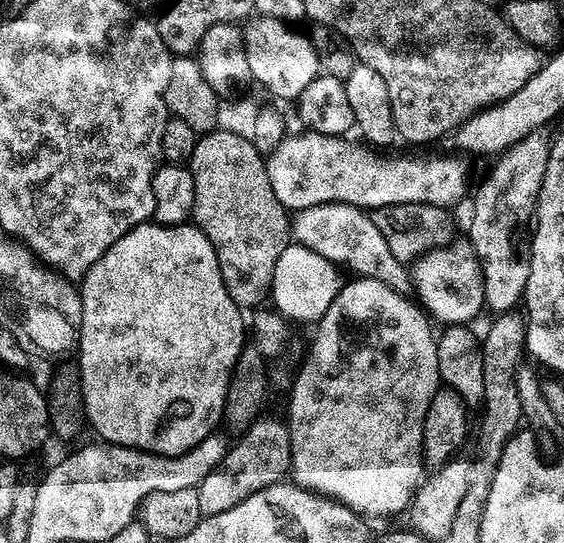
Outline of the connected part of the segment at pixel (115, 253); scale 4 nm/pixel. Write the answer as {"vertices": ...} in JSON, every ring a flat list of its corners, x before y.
{"vertices":[[154,222,138,224,133,230,129,230,129,234,117,238,117,242,113,242,113,246,109,246,109,250,105,250,105,254,101,254,101,258,97,258,97,262,93,262,91,269,83,275,81,287,79,288,79,297,81,298,81,326,79,327,79,342,77,345,77,353,79,352,77,365,79,367,80,386,83,391,83,416,85,417,86,423,91,423,91,428,99,435,96,437,100,441,109,444,119,444,123,448,137,448,141,452,154,452,156,456,180,456,196,448,206,436,212,435,218,429,215,427,220,427,223,418,225,398,229,390,229,382,231,381,231,371,235,368,239,356,245,349,245,316,235,305,233,298,229,298,229,290,225,290,225,282,221,278,221,266,217,262,217,254,213,250,209,238,205,238,205,234,200,228,195,227,194,223,191,222,186,224,156,224]]}

